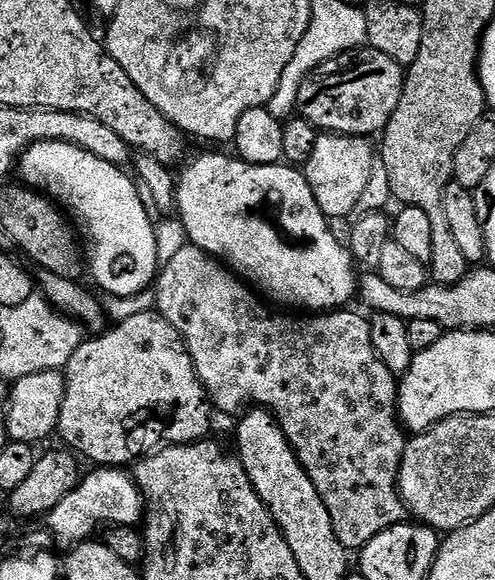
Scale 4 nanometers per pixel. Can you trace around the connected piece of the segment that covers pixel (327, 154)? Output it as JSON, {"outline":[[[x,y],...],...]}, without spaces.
{"outline":[[[321,132],[314,143],[314,152],[302,167],[305,179],[310,183],[310,191],[314,191],[314,199],[318,199],[318,207],[322,207],[325,217],[351,218],[358,205],[358,199],[370,182],[371,169],[378,161],[374,154],[374,145],[368,137],[348,137],[344,133]]]}

